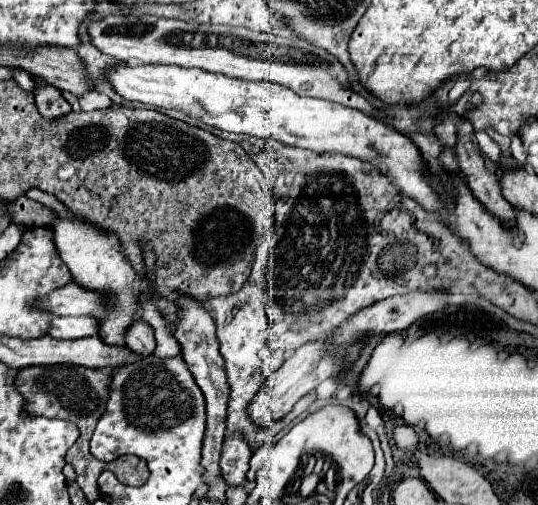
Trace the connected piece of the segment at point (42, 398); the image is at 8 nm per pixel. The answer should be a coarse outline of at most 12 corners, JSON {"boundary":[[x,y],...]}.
{"boundary":[[80,365],[16,373],[24,411],[68,419],[80,437],[66,453],[94,465],[88,441],[108,401],[110,377]]}

